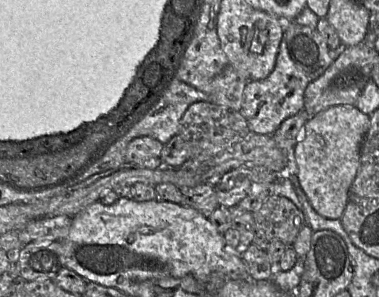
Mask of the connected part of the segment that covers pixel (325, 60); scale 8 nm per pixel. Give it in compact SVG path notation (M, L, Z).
M294 21L284 22L282 39L286 42L290 58L298 68L303 70L310 81L320 77L335 60L329 55L325 39L314 28L300 25Z

